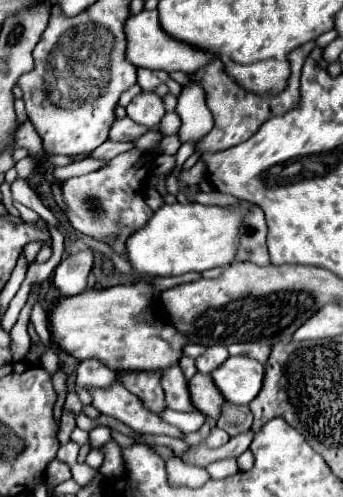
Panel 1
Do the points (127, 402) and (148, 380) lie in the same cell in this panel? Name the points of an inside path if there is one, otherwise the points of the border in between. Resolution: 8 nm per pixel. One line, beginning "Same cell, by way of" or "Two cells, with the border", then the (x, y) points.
Two cells, with the border (121, 382), (133, 395), (136, 395), (141, 400), (141, 403), (151, 413), (160, 415)

